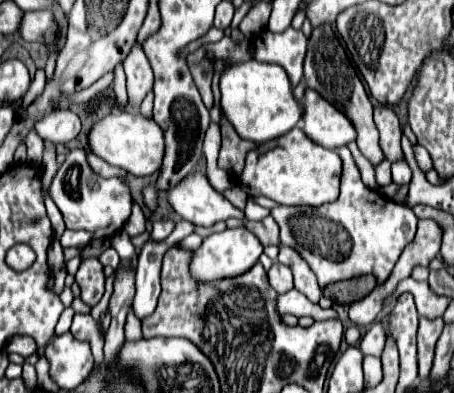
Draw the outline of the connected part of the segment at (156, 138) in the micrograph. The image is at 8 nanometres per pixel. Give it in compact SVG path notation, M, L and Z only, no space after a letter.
M111 112L103 120L95 122L87 134L89 152L99 156L111 166L123 168L133 176L149 176L159 170L163 160L163 130L155 124L155 120L147 120L135 112Z

